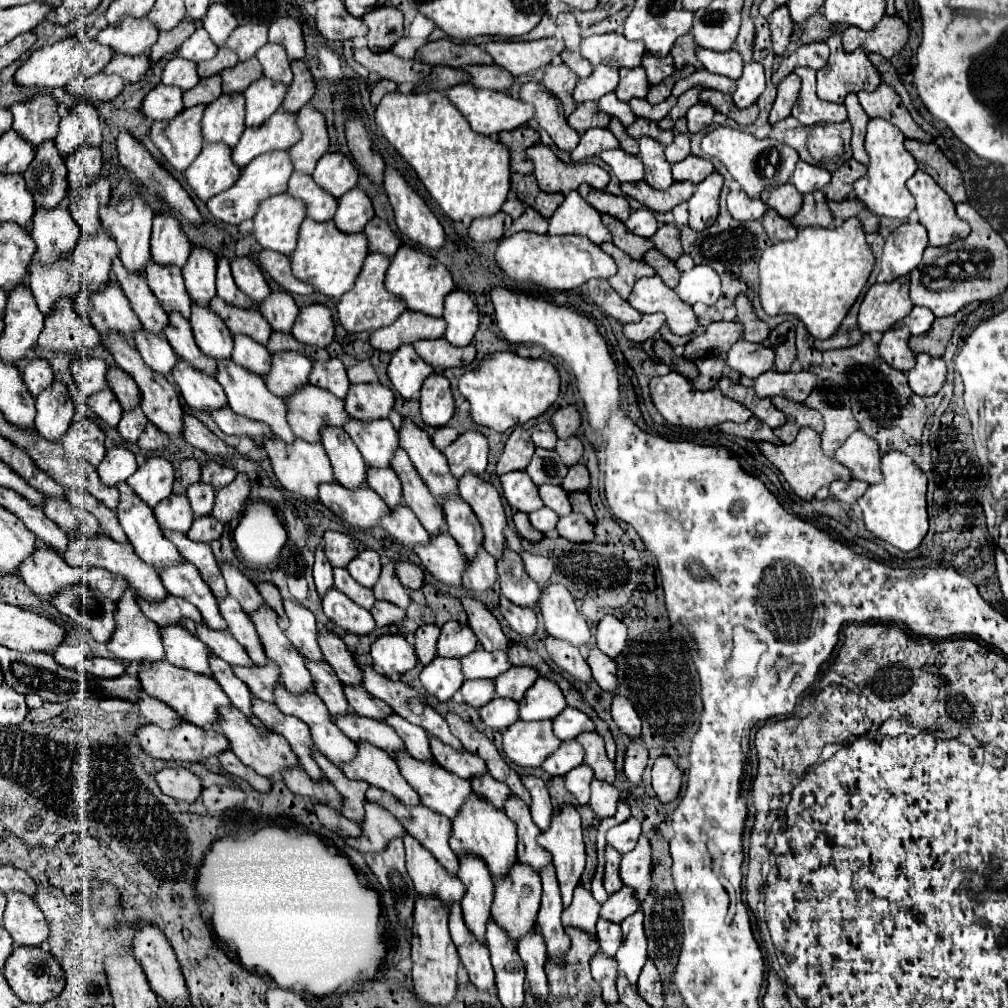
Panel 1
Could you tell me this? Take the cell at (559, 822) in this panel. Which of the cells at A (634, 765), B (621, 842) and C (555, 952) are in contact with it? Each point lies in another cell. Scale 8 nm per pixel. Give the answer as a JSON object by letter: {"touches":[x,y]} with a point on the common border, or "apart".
{"A":"apart","B":"apart","C":{"touches":[557,884]}}

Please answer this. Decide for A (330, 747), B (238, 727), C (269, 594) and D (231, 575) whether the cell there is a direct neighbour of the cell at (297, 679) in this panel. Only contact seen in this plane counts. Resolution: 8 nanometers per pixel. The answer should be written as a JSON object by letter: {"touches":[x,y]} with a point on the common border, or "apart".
{"A":{"touches":[293,691]},"B":"apart","C":{"touches":[276,615]},"D":{"touches":[256,610]}}

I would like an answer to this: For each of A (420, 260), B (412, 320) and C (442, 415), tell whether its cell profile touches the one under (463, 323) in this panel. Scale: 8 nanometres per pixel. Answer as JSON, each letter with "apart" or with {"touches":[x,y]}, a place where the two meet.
{"A":{"touches":[443,302]},"B":{"touches":[445,325]},"C":"apart"}

